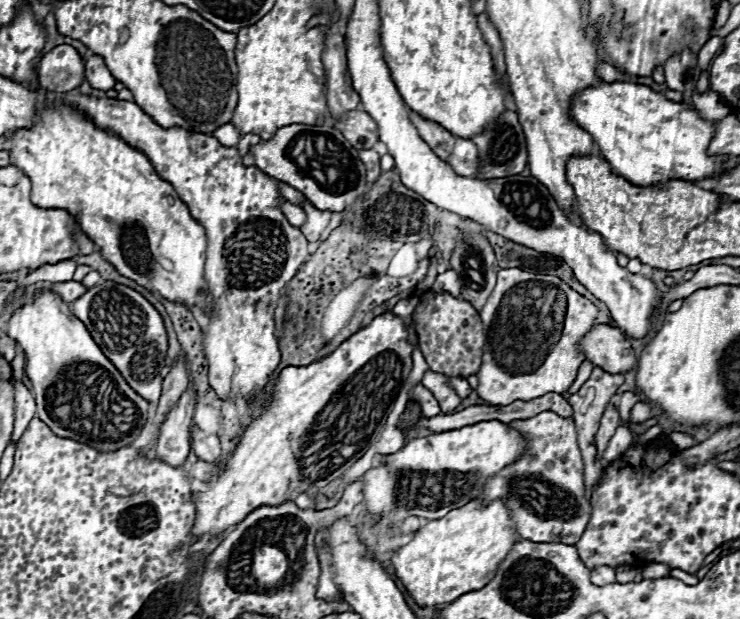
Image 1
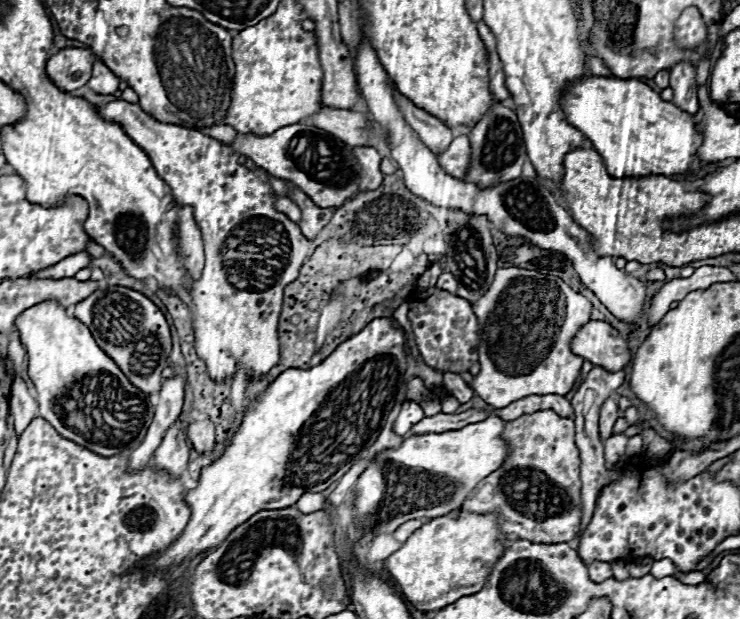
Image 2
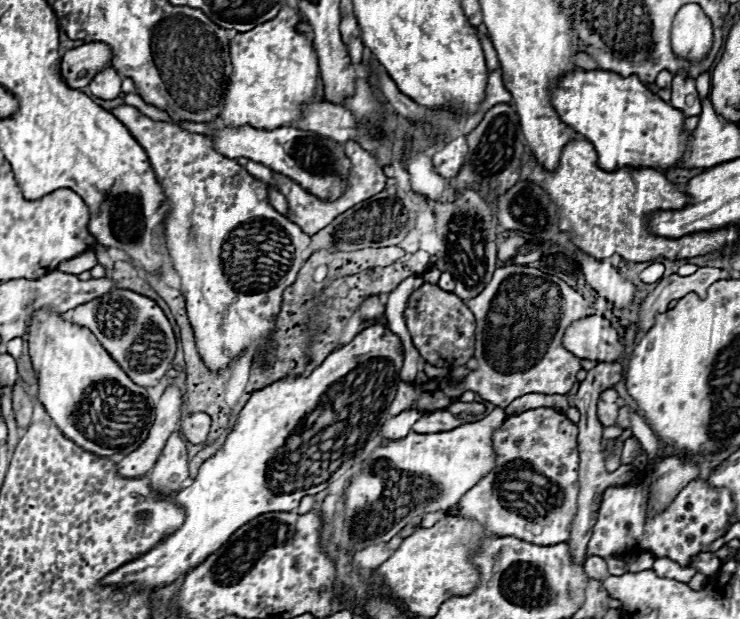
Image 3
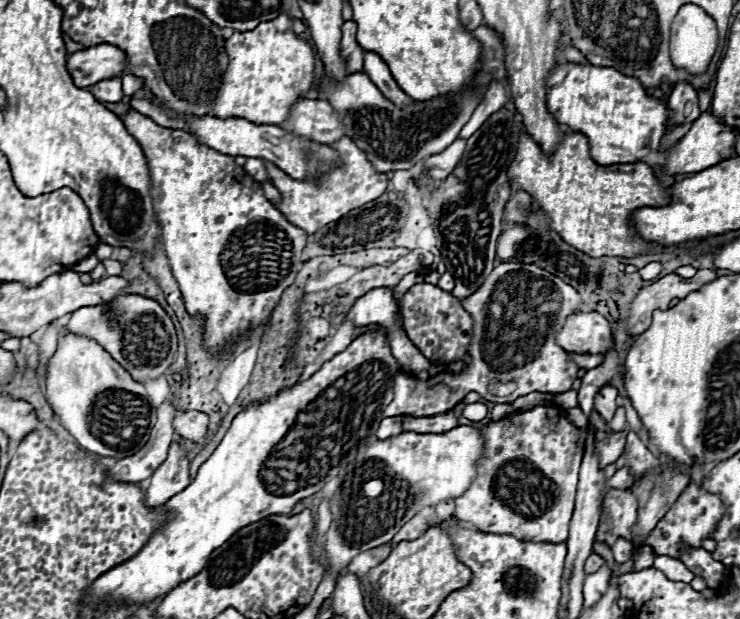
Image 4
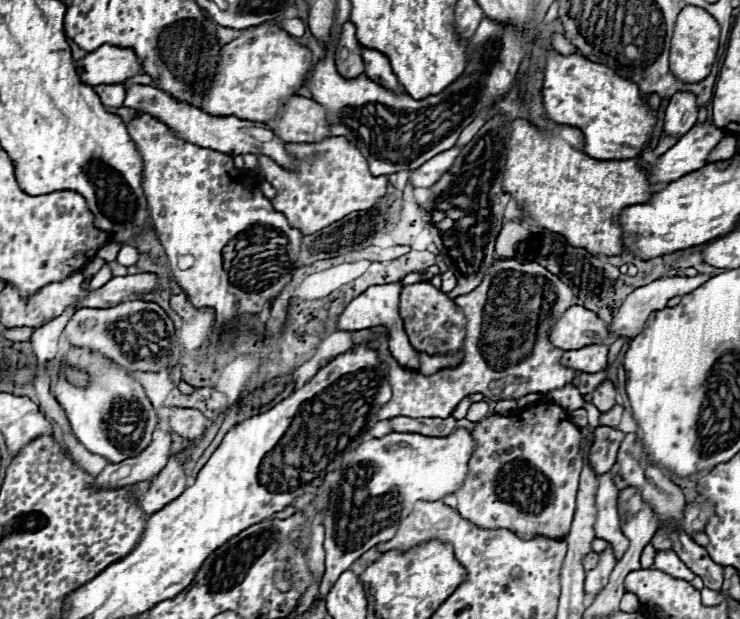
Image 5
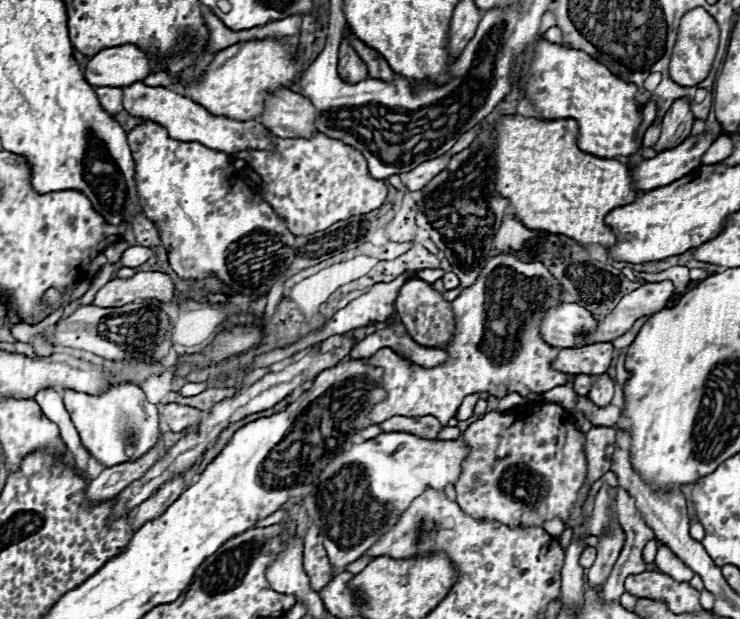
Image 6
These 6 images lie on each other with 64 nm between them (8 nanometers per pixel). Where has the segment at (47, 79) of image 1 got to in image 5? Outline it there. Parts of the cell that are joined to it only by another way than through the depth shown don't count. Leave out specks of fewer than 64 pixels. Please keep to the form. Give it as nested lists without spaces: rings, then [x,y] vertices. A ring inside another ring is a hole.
[[[108,44],[78,60],[76,70],[80,80],[90,86],[124,84],[128,78],[142,74],[140,58],[132,52],[132,48],[118,48]]]

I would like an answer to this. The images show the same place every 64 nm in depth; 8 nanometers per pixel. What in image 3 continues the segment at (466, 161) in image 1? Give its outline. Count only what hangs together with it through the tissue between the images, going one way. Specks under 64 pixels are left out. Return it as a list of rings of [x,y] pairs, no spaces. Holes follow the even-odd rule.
[[[464,136],[450,140],[442,150],[432,154],[432,164],[436,164],[436,172],[444,178],[454,178],[464,164],[464,156],[468,152],[468,144]]]

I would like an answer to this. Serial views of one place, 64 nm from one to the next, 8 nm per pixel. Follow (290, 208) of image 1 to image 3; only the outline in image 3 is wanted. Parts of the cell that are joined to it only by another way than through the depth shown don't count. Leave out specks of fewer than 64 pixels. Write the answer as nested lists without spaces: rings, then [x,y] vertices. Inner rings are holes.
[[[270,188],[270,190],[268,190],[268,196],[270,196],[270,204],[272,204],[280,214],[288,214],[286,198],[284,198],[276,188]]]

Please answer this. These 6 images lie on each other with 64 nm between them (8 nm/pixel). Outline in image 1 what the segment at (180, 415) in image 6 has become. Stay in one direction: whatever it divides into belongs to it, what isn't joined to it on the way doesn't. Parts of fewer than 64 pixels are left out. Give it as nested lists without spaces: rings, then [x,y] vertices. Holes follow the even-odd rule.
[[[200,428],[192,430],[192,450],[200,460],[220,464],[222,462],[222,450],[220,440],[214,434],[206,434]]]

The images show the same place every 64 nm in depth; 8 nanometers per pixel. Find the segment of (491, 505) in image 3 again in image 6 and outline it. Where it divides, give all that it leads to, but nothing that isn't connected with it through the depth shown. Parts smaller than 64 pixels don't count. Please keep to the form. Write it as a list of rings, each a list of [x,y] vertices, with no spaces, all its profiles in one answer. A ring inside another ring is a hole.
[[[538,402],[532,406],[520,406],[512,412],[486,412],[468,426],[464,432],[464,444],[468,446],[468,456],[464,458],[460,480],[456,482],[456,502],[466,514],[484,520],[498,520],[512,528],[542,526],[544,520],[556,516],[566,524],[572,522],[572,506],[586,480],[586,456],[584,434],[576,430],[562,406]]]

